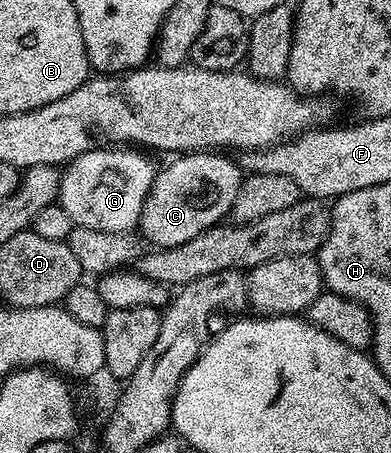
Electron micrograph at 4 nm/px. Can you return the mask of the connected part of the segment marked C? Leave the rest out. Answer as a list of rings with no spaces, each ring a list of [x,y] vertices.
[[[212,149],[180,153],[169,158],[172,160],[157,170],[154,185],[150,185],[150,193],[146,197],[146,205],[142,205],[142,217],[138,224],[139,234],[147,242],[149,239],[153,248],[174,248],[184,245],[188,241],[193,241],[204,230],[210,230],[229,218],[241,186],[242,168],[235,158],[227,159],[224,155],[227,154],[217,153]]]

